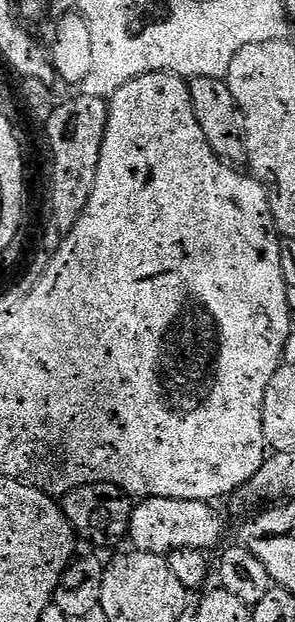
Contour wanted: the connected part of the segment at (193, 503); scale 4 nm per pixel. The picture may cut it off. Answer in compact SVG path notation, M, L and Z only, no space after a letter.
M146 498L137 501L132 507L132 519L129 522L127 537L132 538L131 545L147 554L168 555L178 548L198 548L205 552L220 542L220 518L216 515L215 505L198 500L170 500L169 498Z

